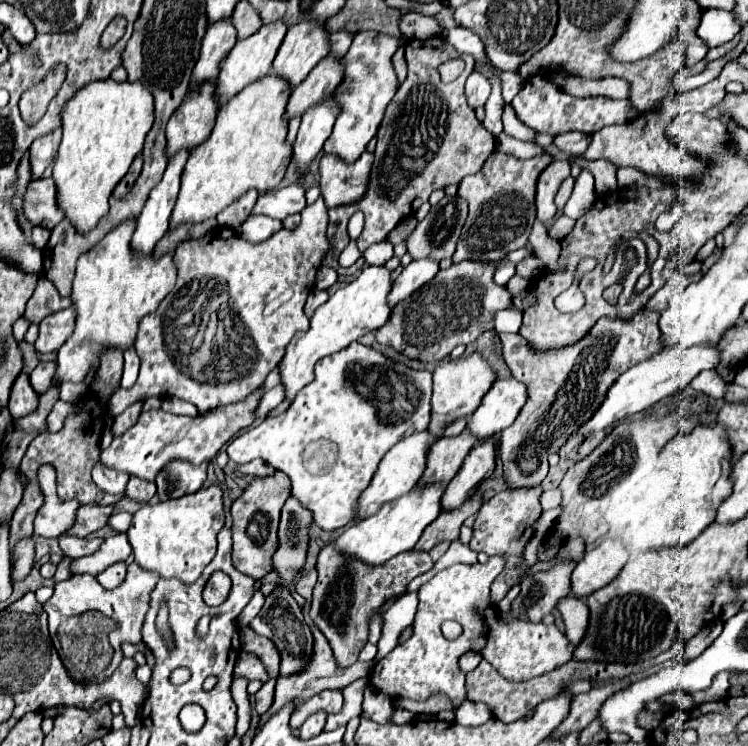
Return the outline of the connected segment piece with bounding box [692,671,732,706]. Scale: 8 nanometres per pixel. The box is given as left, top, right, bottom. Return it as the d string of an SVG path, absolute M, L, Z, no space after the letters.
M721 672L714 677L712 686L708 690L696 692L692 694L695 705L712 701L718 701L727 697L727 690L729 688L729 678L732 672Z

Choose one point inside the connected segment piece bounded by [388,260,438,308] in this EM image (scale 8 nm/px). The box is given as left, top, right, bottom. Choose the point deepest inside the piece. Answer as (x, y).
(418, 272)

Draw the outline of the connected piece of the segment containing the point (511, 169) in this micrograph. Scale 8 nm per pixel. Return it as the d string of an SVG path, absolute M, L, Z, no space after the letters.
M492 152L482 166L482 172L466 176L462 180L458 186L458 196L468 202L468 220L462 228L456 252L452 256L454 264L464 260L498 262L504 258L504 254L526 246L532 224L536 220L536 178L552 160L554 158L548 154L520 160L504 152Z

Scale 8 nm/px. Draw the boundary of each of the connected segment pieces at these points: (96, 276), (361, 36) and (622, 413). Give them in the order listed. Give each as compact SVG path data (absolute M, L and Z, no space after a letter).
M134 220L122 224L122 228L114 228L110 236L106 236L100 244L80 256L74 290L72 290L72 308L76 310L76 328L72 336L58 350L58 370L50 388L44 394L38 394L38 408L28 416L14 420L14 426L26 434L46 432L46 418L52 406L60 400L60 386L64 382L84 382L94 364L100 364L100 356L106 348L126 350L134 346L140 320L152 312L156 312L162 298L176 284L176 268L172 256L164 256L160 260L152 260L152 256L136 258L130 248L130 238L134 232Z
M374 30L358 32L354 36L350 50L340 60L345 68L344 79L347 81L337 89L336 100L340 102L340 114L336 116L330 138L324 142L324 152L338 154L346 162L354 162L364 152L366 144L376 134L384 118L386 106L398 90L398 78L392 66L392 56L398 44L400 40L396 40L394 36L386 36Z
M708 344L708 346L698 346L698 348L672 348L672 350L662 350L658 354L654 354L650 360L644 360L642 364L636 364L634 368L626 370L624 374L618 376L618 380L608 388L604 402L598 406L598 410L590 416L590 420L586 420L576 434L590 434L590 432L598 432L598 430L606 430L610 426L614 426L616 422L642 412L644 408L652 406L654 402L672 396L674 392L678 392L680 388L688 386L690 380L702 372L702 370L712 370L718 364L718 352L716 346Z

